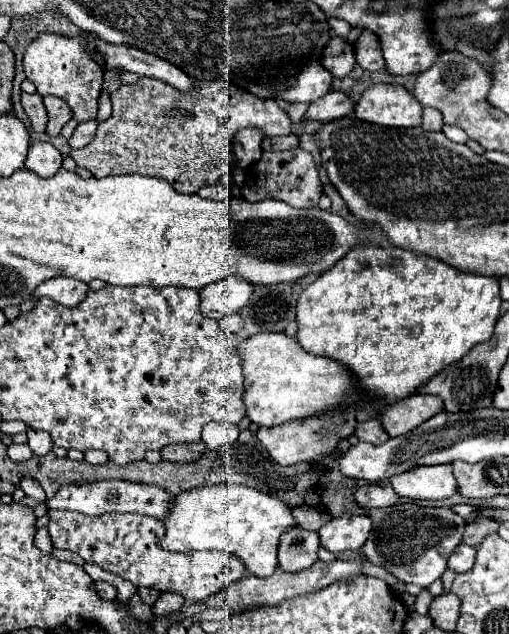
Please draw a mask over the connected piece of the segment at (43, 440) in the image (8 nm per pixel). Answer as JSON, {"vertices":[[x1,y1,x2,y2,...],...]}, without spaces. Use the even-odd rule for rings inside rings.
{"vertices":[[29,429,27,431,27,437,29,437,29,447,31,447,31,451,37,455,37,457,43,457,43,455,47,455,49,451,51,451,51,447,53,447,53,441,51,441,51,435,47,435,47,431,33,431,33,429]]}

